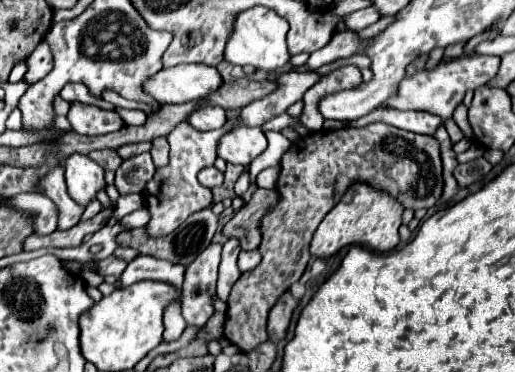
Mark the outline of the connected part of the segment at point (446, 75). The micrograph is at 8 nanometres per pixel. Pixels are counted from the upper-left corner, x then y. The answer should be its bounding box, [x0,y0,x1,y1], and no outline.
[381,56,499,120]

